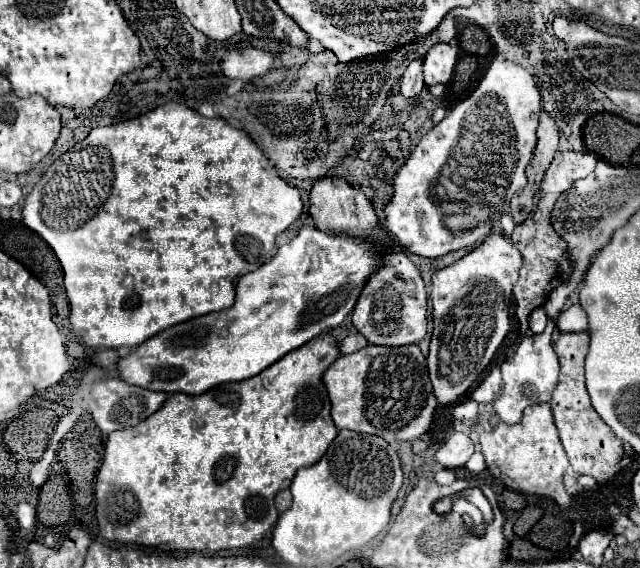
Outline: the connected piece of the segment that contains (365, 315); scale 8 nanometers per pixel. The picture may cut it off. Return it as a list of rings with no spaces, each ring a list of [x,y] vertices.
[[[395,244],[383,262],[383,270],[377,270],[371,276],[371,282],[363,288],[359,302],[351,314],[353,326],[369,340],[369,344],[379,346],[405,346],[419,344],[425,336],[427,328],[427,293],[424,281],[419,276],[419,270],[405,252],[401,252]]]

